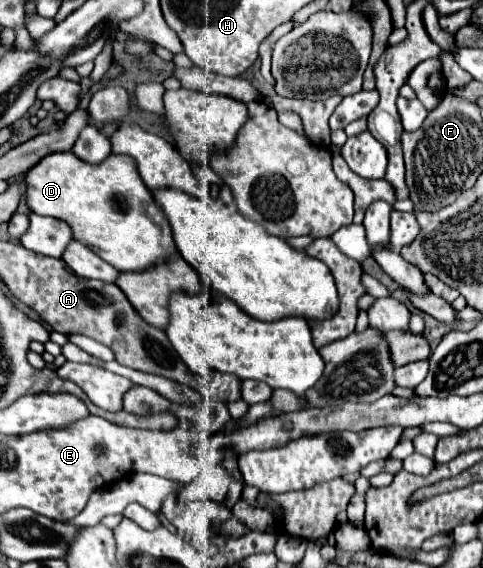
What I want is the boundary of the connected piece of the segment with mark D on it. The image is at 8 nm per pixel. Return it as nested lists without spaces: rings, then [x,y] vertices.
[[[72,151],[50,153],[26,173],[26,201],[36,215],[66,221],[76,241],[118,271],[146,271],[176,255],[170,223],[152,191],[142,183],[130,155],[110,155],[100,165],[82,163]]]

